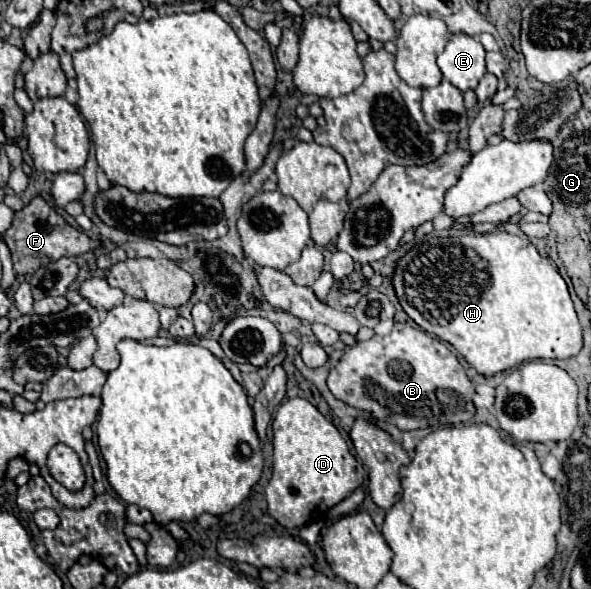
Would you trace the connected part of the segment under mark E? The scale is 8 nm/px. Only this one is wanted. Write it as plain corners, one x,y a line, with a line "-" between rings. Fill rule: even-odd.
464,33
450,35
446,49
438,55
438,67
460,91
474,89
486,73
484,47
476,37

